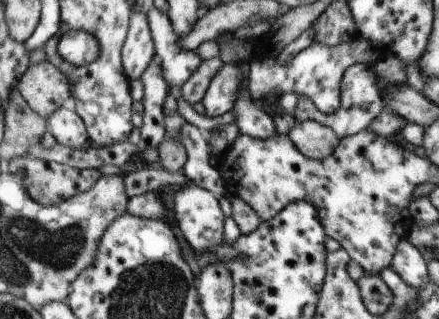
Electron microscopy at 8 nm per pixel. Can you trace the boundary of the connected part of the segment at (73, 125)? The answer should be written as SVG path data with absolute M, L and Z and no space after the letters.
M61 107L53 115L46 118L46 123L48 131L55 137L57 144L73 149L85 147L83 141L87 143L87 133L89 131L83 129L83 121L75 111L71 111L67 107Z

